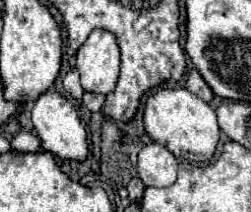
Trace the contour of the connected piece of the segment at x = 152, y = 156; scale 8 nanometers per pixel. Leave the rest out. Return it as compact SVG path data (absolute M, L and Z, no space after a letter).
M159 143L145 145L139 153L137 175L147 187L173 185L177 179L177 169L179 169L179 163L177 163L175 155Z

